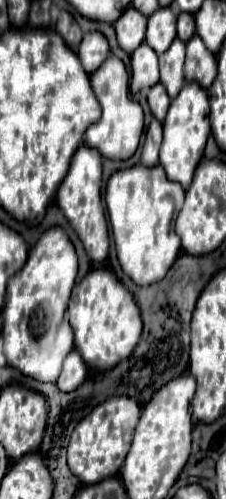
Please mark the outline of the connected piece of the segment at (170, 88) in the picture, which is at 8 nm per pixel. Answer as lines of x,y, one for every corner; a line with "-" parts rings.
176,37
174,43
166,49
166,55
160,55
160,81
172,99
184,85
184,51
186,45

